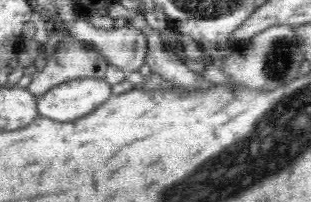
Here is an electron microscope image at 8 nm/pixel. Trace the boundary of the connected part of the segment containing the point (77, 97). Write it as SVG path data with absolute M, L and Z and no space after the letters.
M101 78L74 79L37 98L38 116L70 122L96 110L110 99L112 85Z

